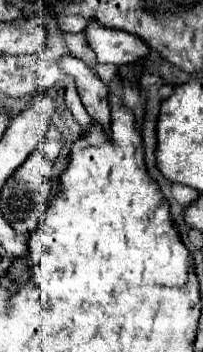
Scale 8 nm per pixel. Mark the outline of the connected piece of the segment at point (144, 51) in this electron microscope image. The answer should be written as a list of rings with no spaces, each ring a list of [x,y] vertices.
[[[96,19],[88,21],[84,33],[90,49],[96,53],[96,69],[102,77],[108,77],[108,71],[122,69],[126,63],[146,59],[146,55],[150,53],[148,45],[138,39],[138,35],[102,27],[100,23],[96,23]]]

